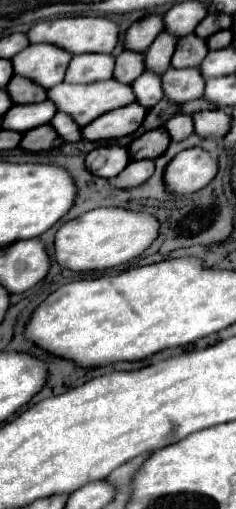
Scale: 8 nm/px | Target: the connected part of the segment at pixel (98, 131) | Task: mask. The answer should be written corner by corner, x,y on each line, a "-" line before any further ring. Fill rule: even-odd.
132,102
128,104
128,108
116,108
116,112
108,112
96,118
92,124
84,126
82,138
90,142
98,142
98,140
128,136
140,128
144,116
146,116
146,108
140,108
140,104

